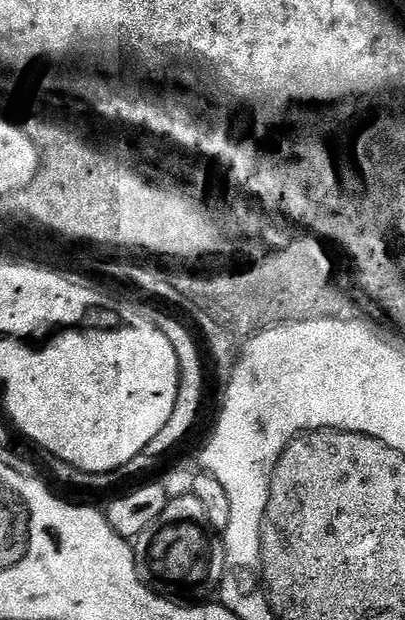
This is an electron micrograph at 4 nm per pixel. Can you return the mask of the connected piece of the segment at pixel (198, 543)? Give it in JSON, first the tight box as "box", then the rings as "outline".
{"box":[133,491,226,603],"outline":[[[186,491],[183,497],[171,496],[166,506],[138,537],[133,538],[134,562],[138,577],[144,585],[171,598],[189,599],[198,603],[217,590],[226,570],[226,546],[210,528],[208,515],[194,494]]]}

